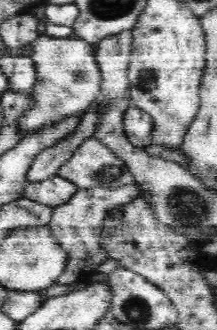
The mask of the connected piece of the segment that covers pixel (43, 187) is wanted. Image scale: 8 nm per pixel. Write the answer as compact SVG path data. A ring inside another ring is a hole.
M56 175L40 182L26 184L23 196L51 207L57 207L70 200L78 189L72 181Z

